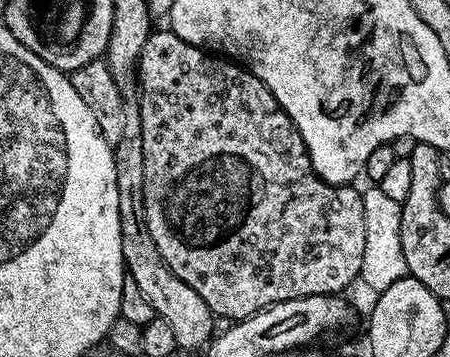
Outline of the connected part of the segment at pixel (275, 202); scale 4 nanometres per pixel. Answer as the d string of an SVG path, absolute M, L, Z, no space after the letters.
M171 29L153 30L152 36L140 54L138 68L138 94L140 97L140 124L142 125L142 153L146 163L144 182L144 212L150 237L162 253L162 261L179 279L186 281L202 301L224 321L239 321L259 311L265 311L275 303L301 299L311 295L334 295L344 293L353 282L359 280L362 269L362 253L366 253L366 217L362 213L362 194L352 185L328 183L316 175L308 156L306 145L298 129L285 111L274 101L274 93L266 89L264 82L253 71L236 61L224 57L213 57L205 48L195 47Z

